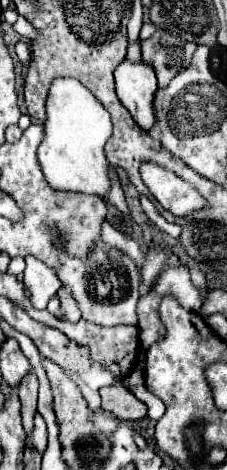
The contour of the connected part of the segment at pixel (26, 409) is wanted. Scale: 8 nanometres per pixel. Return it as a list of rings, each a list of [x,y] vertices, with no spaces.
[[[30,370],[24,376],[24,382],[20,382],[18,392],[20,392],[20,402],[22,402],[24,430],[26,430],[26,434],[30,434],[32,432],[32,418],[36,414],[36,398],[38,398],[38,378],[36,378],[34,370]]]

